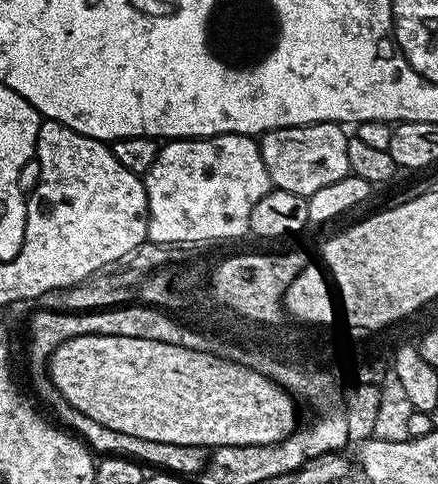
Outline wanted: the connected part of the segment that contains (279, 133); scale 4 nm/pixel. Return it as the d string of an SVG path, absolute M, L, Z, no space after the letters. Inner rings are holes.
M322 121L312 125L294 125L284 129L274 129L262 134L258 138L261 159L265 159L265 171L269 171L269 179L274 188L281 191L289 191L293 195L301 195L309 198L321 187L329 187L329 183L337 183L337 179L345 179L349 176L349 133L346 133L342 124L333 121Z

